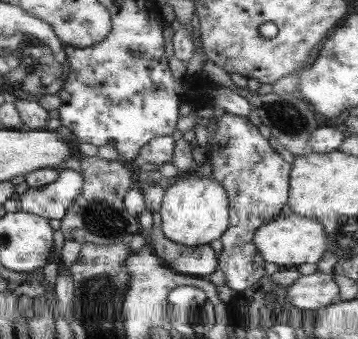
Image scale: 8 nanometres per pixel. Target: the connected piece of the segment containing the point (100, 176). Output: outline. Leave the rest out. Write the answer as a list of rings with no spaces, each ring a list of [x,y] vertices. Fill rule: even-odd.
[[[96,156],[80,160],[82,188],[74,202],[60,219],[59,229],[63,240],[74,240],[78,244],[89,242],[102,246],[124,242],[129,236],[140,232],[137,218],[132,218],[123,207],[123,196],[130,186],[130,172],[126,163],[106,161]]]

